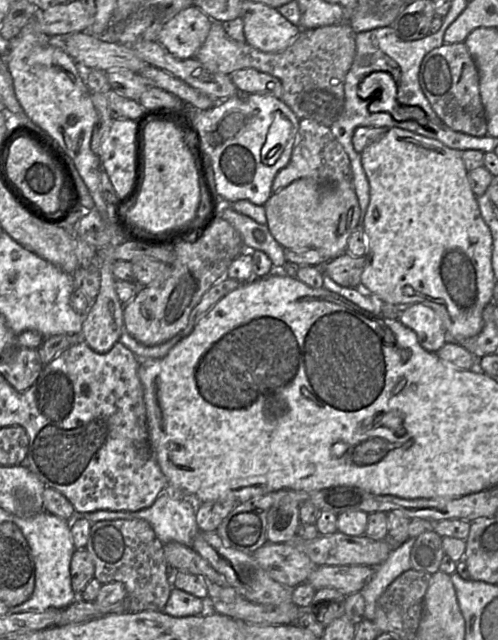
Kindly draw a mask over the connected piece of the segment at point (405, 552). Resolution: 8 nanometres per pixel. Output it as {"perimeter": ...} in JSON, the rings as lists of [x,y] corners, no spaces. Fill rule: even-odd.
{"perimeter":[[[411,538],[394,550],[384,563],[375,568],[372,579],[360,591],[365,600],[365,619],[372,621],[375,618],[378,599],[397,577],[412,568],[411,550],[415,540]]]}

